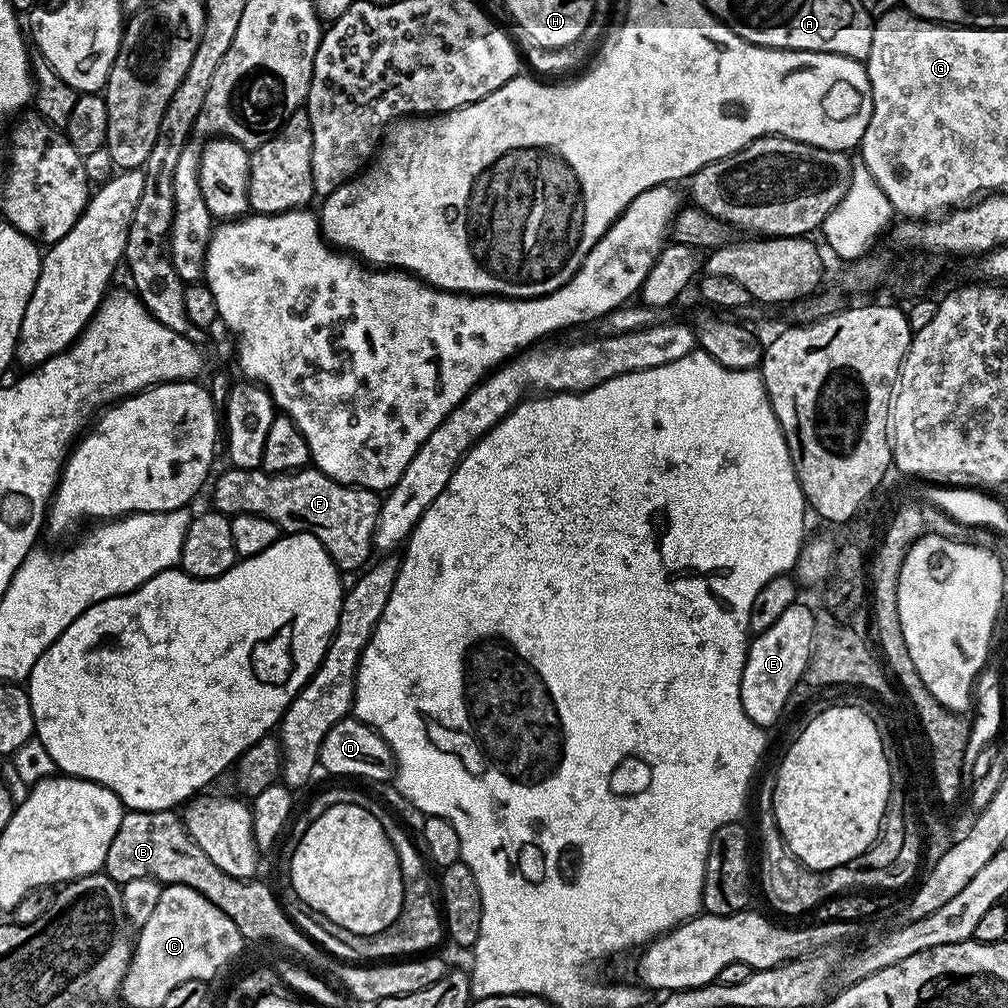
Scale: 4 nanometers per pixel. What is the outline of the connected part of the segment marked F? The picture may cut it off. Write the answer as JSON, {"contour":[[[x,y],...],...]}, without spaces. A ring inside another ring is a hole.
{"contour":[[[228,466],[225,469],[212,488],[211,507],[215,511],[222,512],[229,518],[233,516],[270,518],[270,522],[274,522],[280,528],[281,533],[305,532],[310,534],[314,538],[318,538],[318,542],[322,542],[322,546],[330,554],[330,558],[341,573],[359,573],[369,563],[368,555],[373,555],[374,552],[372,539],[378,522],[381,501],[381,497],[373,489],[340,484],[315,466],[302,468],[299,472],[265,472],[261,467],[234,468]]]}

